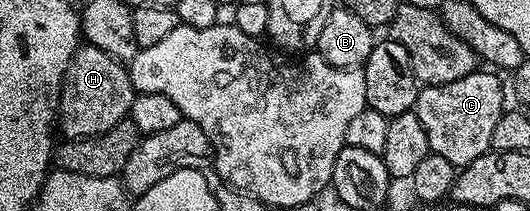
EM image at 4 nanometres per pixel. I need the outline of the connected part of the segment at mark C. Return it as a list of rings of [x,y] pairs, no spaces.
[[[477,69],[459,81],[424,86],[418,92],[413,110],[417,117],[421,117],[421,126],[425,128],[425,137],[429,137],[432,155],[445,157],[445,161],[458,169],[469,165],[469,161],[477,161],[477,157],[491,150],[493,129],[497,129],[497,121],[505,110],[505,83],[498,77],[494,70]]]

